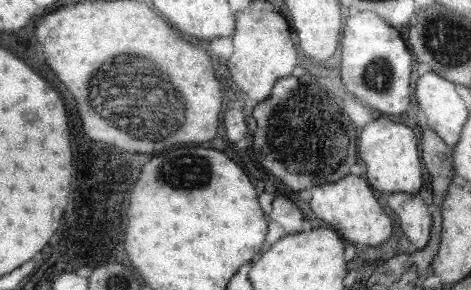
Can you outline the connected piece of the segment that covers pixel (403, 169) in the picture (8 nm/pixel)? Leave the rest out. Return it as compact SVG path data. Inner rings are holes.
M375 119L363 127L363 135L359 135L359 155L363 155L363 163L367 165L367 179L371 179L371 187L383 191L387 195L393 193L411 193L415 195L423 185L423 167L419 157L419 145L415 133L399 123L387 119Z

